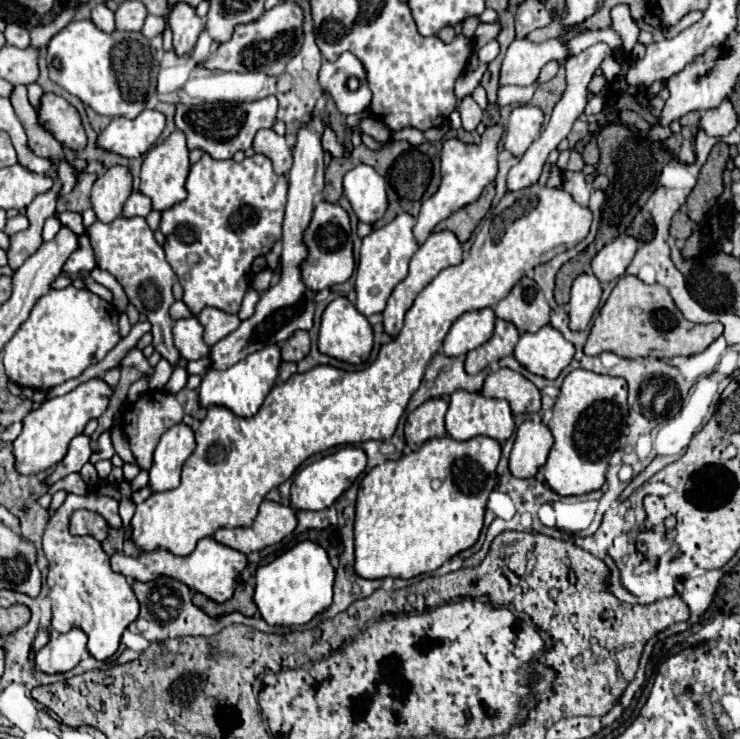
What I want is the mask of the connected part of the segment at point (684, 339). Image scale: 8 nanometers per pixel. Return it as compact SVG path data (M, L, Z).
M622 275L612 289L608 301L600 309L584 345L586 355L600 355L604 351L620 357L658 357L670 359L676 355L696 355L722 335L722 323L698 325L684 319L666 287L654 283L646 285L634 275Z

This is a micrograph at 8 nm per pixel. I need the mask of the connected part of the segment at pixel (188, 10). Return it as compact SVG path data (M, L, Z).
M178 3L170 11L168 25L174 33L174 53L178 57L192 53L198 35L202 33L202 21L196 15L196 11L186 3Z

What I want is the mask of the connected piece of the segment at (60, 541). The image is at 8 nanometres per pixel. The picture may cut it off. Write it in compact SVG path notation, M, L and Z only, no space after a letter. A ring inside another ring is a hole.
M90 489L84 495L68 493L62 507L50 517L44 531L42 549L48 559L48 587L52 601L52 629L66 633L72 627L80 627L88 635L88 651L92 657L104 661L116 653L124 629L138 617L136 595L122 573L114 573L108 563L108 555L102 543L92 535L70 535L70 517L78 509L118 505L114 497L102 495Z

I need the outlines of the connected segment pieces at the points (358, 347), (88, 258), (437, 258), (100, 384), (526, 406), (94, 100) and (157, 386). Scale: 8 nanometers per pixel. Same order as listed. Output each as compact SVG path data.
M336 297L322 313L318 347L322 353L326 353L330 357L358 365L358 363L366 361L372 351L372 325L368 323L368 319L362 313L358 313L358 309L346 297Z
M78 235L78 247L64 263L64 271L74 275L80 271L92 271L94 267L96 267L96 259L94 259L94 251L90 247L90 241L86 235Z
M436 231L436 233L430 233L430 237L420 245L420 249L414 253L414 257L410 259L410 271L408 275L394 287L390 299L388 299L388 305L384 309L384 329L388 335L396 337L404 325L404 315L406 311L412 307L416 295L446 267L450 265L458 265L462 261L462 245L458 241L458 237L452 233L452 231Z
M90 379L72 389L70 393L46 399L40 403L38 409L32 409L22 419L22 431L12 443L16 471L20 475L32 475L60 463L68 451L68 443L72 441L72 437L82 433L90 419L96 419L106 411L110 395L112 389L102 379Z
M500 367L486 377L480 393L484 397L508 399L514 413L534 415L540 411L540 391L536 389L536 385L506 367Z
M72 21L48 43L48 73L58 87L76 95L98 115L134 119L138 113L146 109L146 103L156 95L158 61L154 57L150 41L146 37L142 39L142 33L104 33L92 21Z
M162 358L154 368L154 373L149 379L149 388L152 391L161 390L170 379L172 367L169 362Z

